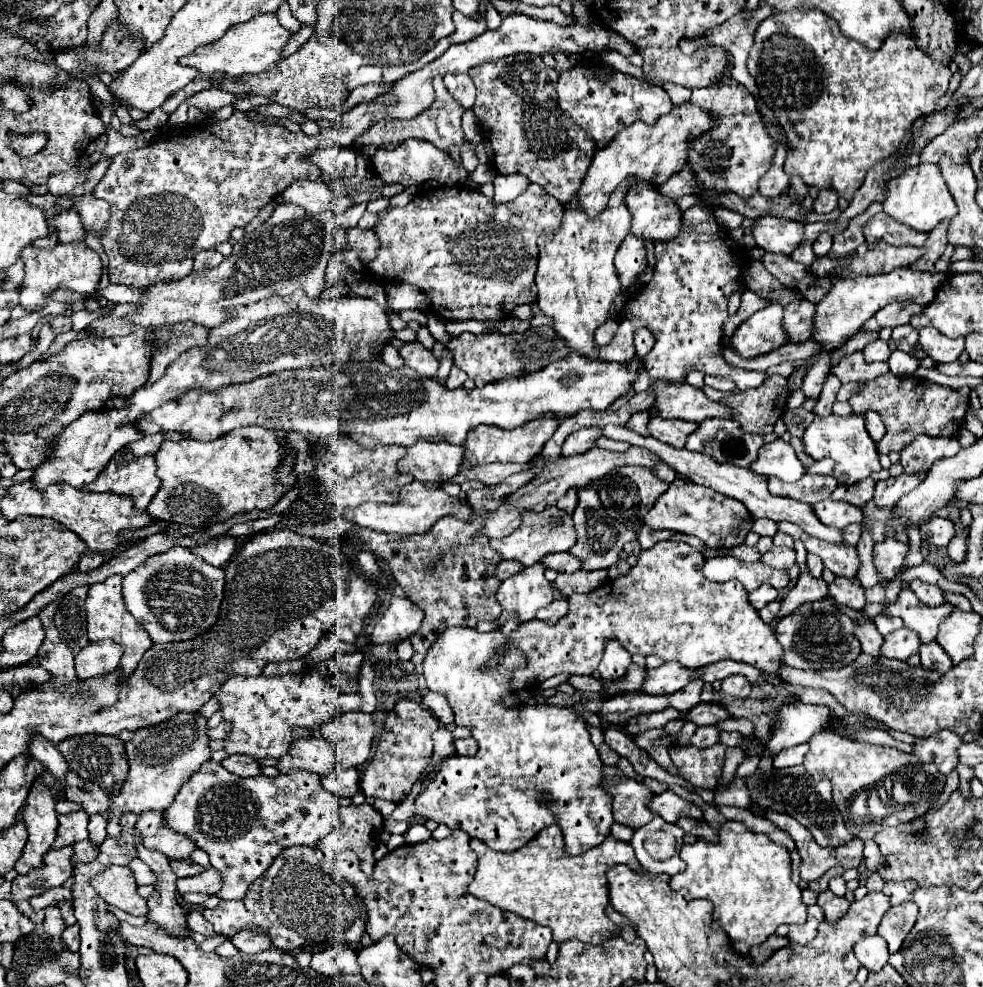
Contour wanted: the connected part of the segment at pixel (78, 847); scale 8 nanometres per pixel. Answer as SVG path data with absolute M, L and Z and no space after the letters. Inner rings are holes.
M83 839L79 843L75 843L75 855L73 855L73 863L91 863L99 857L99 849L89 841Z

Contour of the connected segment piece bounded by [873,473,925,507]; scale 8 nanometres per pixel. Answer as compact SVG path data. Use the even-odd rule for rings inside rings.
M903 473L901 477L897 479L887 479L887 481L877 481L877 487L875 487L875 497L873 501L877 503L877 507L893 507L901 495L913 491L919 481L923 481L925 475L907 475Z

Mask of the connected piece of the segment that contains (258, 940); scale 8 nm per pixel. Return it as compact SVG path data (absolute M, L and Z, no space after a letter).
M251 929L235 933L231 937L231 943L245 955L255 955L255 953L261 953L273 947L269 935L263 935L261 931L251 931Z

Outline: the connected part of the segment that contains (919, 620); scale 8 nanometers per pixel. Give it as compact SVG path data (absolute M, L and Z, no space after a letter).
M903 589L897 601L887 605L883 613L901 617L905 627L919 635L921 643L929 643L939 633L939 623L943 623L943 619L947 619L951 611L955 611L951 603L929 607L929 605L923 605L911 589Z

